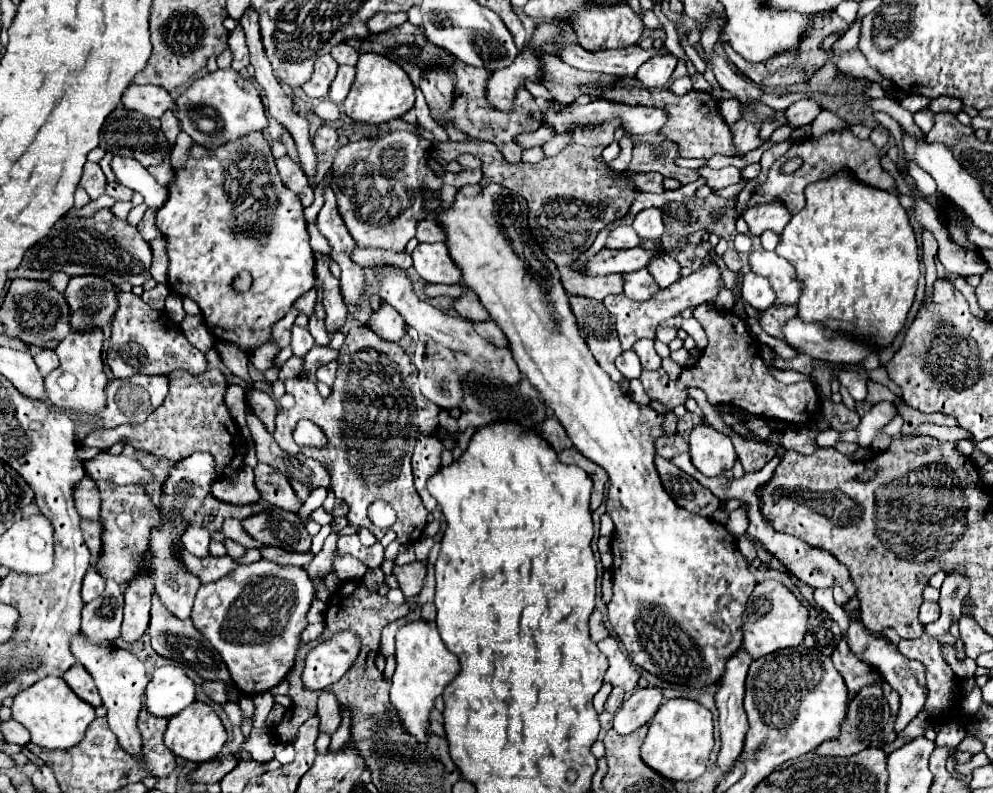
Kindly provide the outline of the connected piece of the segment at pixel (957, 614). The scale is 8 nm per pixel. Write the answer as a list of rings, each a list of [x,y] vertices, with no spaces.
[[[947,574],[943,586],[941,586],[941,598],[939,598],[939,608],[941,608],[941,618],[925,628],[925,634],[937,638],[945,634],[953,622],[959,622],[961,618],[961,602],[963,596],[969,592],[969,580],[957,574]]]

